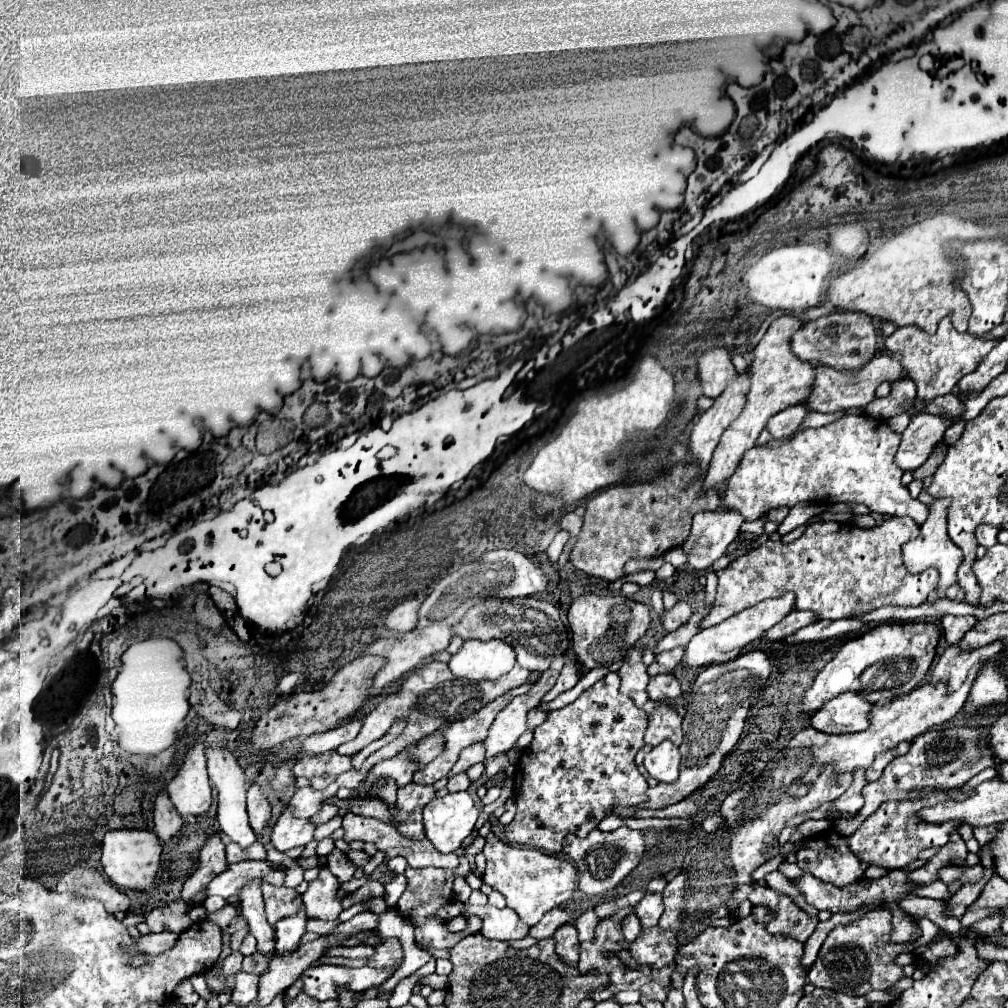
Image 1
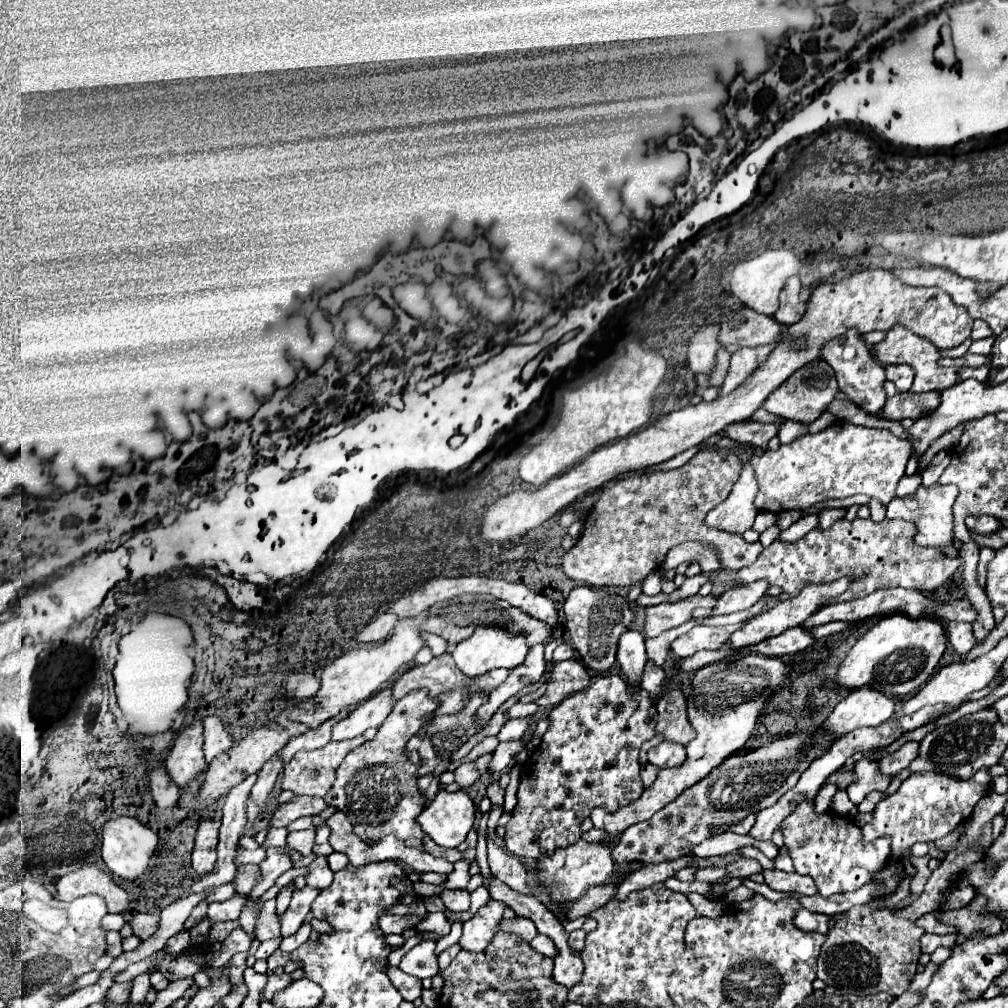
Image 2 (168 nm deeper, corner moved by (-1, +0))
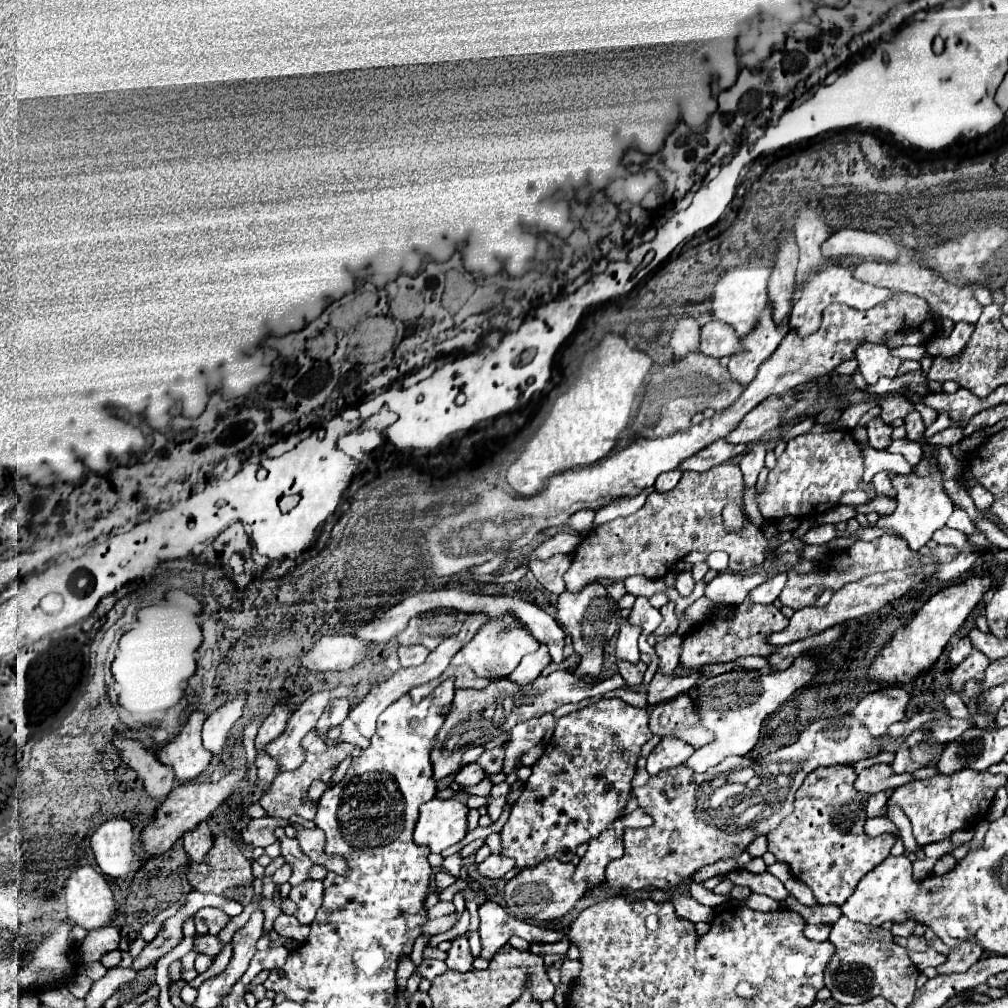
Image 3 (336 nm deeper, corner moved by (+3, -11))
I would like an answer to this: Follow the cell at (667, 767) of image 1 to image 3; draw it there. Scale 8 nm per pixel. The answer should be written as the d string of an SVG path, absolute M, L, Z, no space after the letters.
M667 735L647 757L647 771L649 775L657 775L659 771L683 765L693 755L693 751L695 749L689 743L683 743L673 735Z

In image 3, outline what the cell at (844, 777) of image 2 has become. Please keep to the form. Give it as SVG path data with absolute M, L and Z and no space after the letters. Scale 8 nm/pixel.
M831 765L831 767L817 767L807 775L803 785L799 787L795 795L795 811L781 821L777 829L773 829L769 839L769 851L777 857L777 861L783 861L791 867L791 873L797 881L811 887L815 899L823 905L843 905L849 895L855 891L857 883L865 873L869 873L873 867L883 863L889 855L889 849L895 843L895 837L891 833L883 833L879 837L865 835L863 827L867 821L867 795L859 793L853 783L857 779L857 773L851 765Z

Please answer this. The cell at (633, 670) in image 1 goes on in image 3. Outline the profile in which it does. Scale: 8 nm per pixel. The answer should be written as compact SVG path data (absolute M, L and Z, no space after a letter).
M623 623L619 627L619 635L617 635L615 657L617 659L625 659L629 663L637 663L639 661L639 649L637 649L639 635L641 635L639 627L635 627L631 623Z

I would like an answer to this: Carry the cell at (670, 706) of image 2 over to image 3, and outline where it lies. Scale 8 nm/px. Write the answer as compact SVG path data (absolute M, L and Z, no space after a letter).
M679 695L665 703L659 703L651 711L649 727L655 735L675 735L681 741L687 741L695 749L711 743L713 735L699 723L699 713L689 695Z

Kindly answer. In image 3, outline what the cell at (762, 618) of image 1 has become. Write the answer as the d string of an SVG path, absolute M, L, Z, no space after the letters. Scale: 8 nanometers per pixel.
M935 565L907 567L907 569L901 569L901 571L887 571L887 573L867 575L863 579L855 581L855 583L847 583L839 591L833 593L829 605L825 605L825 607L803 607L803 609L795 611L795 615L791 617L791 625L781 633L773 633L769 637L769 643L771 645L775 643L775 647L789 645L789 643L813 637L813 635L817 635L817 633L821 633L821 631L825 631L829 627L841 625L841 623L845 623L849 619L859 619L861 615L875 613L877 609L885 607L887 603L901 599L907 591L911 591L915 585L919 585L923 581L923 575L931 575L931 571L935 571Z

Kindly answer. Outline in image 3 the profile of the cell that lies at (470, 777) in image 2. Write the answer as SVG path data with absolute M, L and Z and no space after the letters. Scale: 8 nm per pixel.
M469 763L455 775L455 781L463 787L473 787L483 779L485 779L485 771L479 767L479 763Z

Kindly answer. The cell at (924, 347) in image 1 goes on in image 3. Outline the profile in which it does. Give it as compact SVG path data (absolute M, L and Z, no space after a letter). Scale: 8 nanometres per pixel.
M863 343L855 349L859 371L869 385L875 385L879 377L895 377L901 359L891 357L889 349L879 343Z

